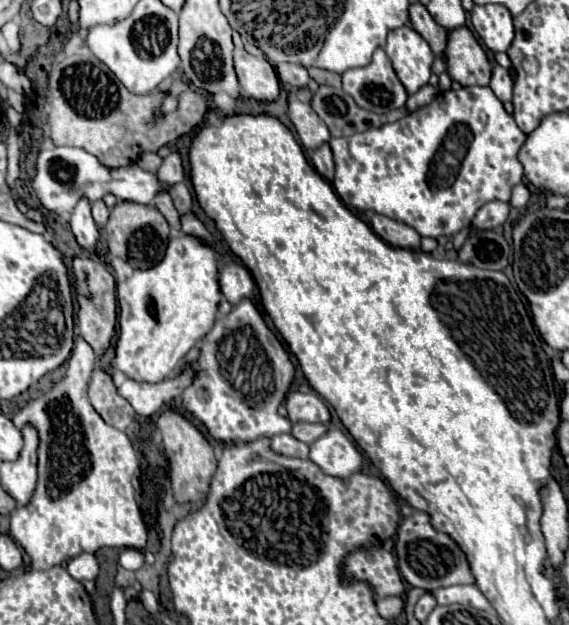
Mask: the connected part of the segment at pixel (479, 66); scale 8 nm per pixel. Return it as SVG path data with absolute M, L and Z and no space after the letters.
M457 27L447 31L445 65L451 79L459 81L463 87L489 85L491 65L467 27Z

